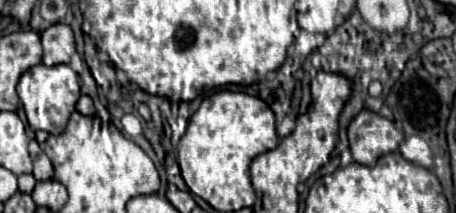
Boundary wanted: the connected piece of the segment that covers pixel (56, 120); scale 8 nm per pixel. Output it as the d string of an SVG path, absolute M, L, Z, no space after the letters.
M56 64L56 66L32 66L18 82L18 96L24 104L24 112L28 118L28 124L34 130L44 130L48 134L60 134L70 114L76 108L76 102L80 98L80 84L78 74L68 64Z

